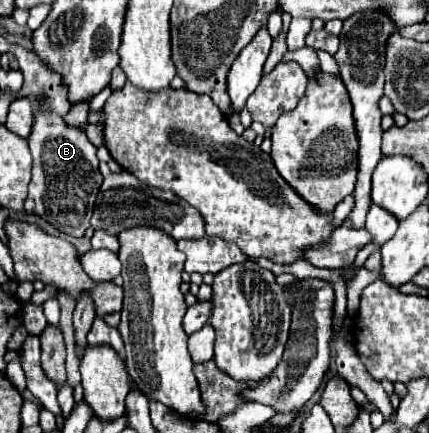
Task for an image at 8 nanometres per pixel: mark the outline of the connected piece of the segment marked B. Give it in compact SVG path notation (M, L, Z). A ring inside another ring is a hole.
M38 110L32 134L28 136L32 152L32 180L28 186L28 196L24 202L26 212L36 212L60 232L70 236L84 236L90 226L90 216L94 210L96 194L102 186L104 176L98 170L98 158L94 144L86 138L84 130L78 126L68 126L58 120L56 114L44 114Z

